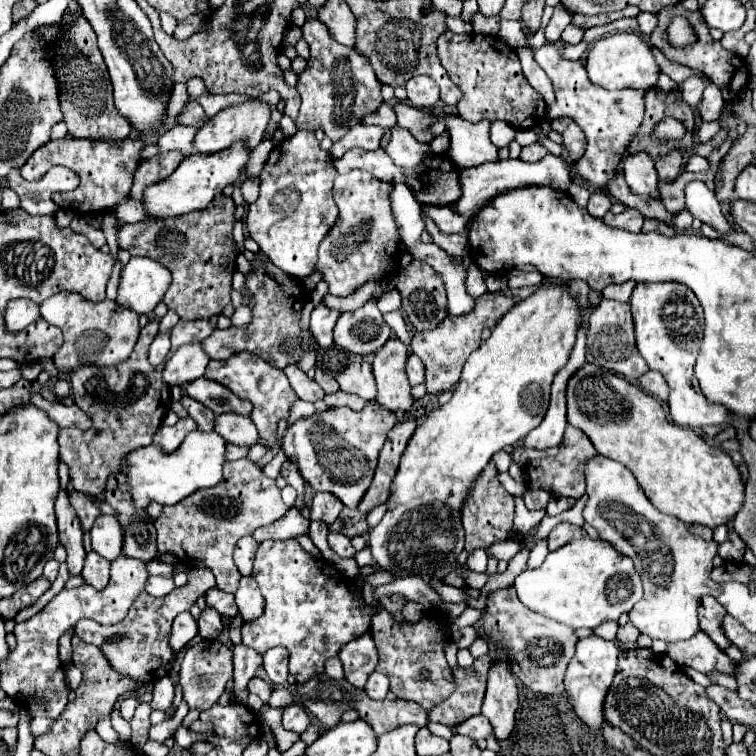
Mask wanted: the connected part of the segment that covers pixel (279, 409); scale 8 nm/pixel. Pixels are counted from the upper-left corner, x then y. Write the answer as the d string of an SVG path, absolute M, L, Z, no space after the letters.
M236 352L224 362L212 360L204 376L230 388L236 396L252 402L252 406L256 408L256 420L252 422L260 430L260 444L264 444L266 448L272 448L278 440L278 422L290 416L290 408L298 400L298 394L292 390L286 374L280 368L268 364L264 358L254 356L252 352Z

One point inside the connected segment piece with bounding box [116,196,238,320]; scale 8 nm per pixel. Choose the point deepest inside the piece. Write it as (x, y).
(201, 254)

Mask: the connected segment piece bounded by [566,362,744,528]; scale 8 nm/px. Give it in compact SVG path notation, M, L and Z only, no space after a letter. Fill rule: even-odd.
M586 362L578 372L572 374L572 378L568 380L566 398L568 398L568 424L580 428L596 446L598 454L616 460L624 464L630 472L634 472L640 488L646 492L648 500L660 512L672 514L686 524L702 524L708 528L726 524L736 516L744 500L744 482L732 458L720 448L706 444L694 430L686 430L672 424L666 418L656 398L648 396L638 386L630 384L628 380L620 380L620 376L592 362Z

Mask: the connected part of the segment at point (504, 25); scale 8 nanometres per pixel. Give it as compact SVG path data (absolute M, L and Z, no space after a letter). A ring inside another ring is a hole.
M502 20L500 22L500 34L498 34L506 44L518 48L518 46L528 46L528 38L524 34L524 28L516 20Z

